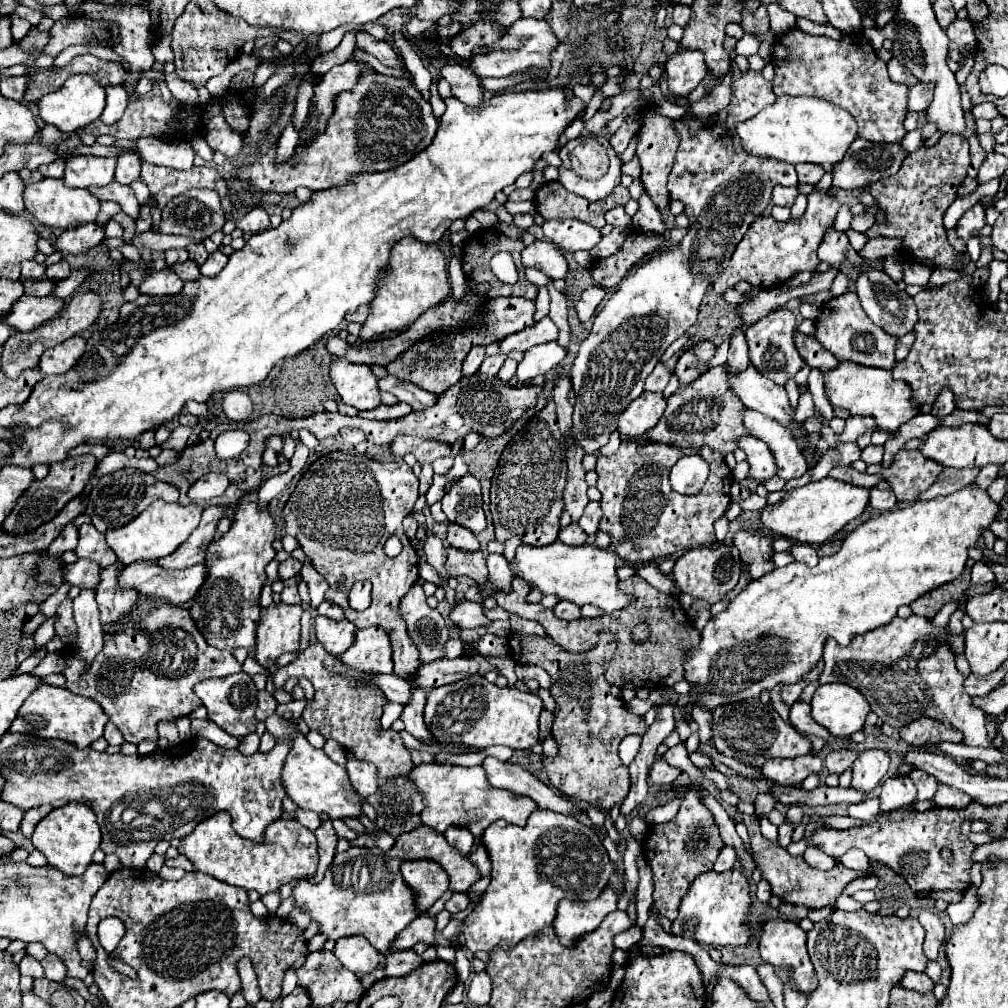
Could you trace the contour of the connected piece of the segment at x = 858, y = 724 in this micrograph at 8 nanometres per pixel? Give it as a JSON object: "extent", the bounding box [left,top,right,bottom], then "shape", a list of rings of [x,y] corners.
{"extent":[811,683,871,737],"shape":[[[843,683],[817,687],[811,707],[813,719],[837,737],[849,737],[851,733],[863,729],[871,711],[867,699],[857,689]]]}

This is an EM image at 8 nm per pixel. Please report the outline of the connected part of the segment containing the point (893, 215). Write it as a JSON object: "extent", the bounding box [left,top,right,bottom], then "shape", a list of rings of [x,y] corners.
{"extent":[867,135,969,269],"shape":[[[943,135],[933,147],[921,147],[909,153],[901,169],[871,185],[871,195],[887,213],[885,225],[875,225],[867,231],[869,237],[901,237],[903,251],[923,265],[943,265],[949,269],[961,269],[959,255],[947,241],[947,231],[943,227],[943,213],[957,197],[959,183],[967,177],[969,167],[969,143],[963,135]]]}

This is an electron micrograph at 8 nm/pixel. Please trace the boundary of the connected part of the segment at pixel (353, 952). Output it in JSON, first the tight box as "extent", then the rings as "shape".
{"extent":[333,935,379,975],"shape":[[[361,935],[337,939],[333,953],[345,969],[349,969],[357,975],[371,973],[379,965],[379,951],[373,949],[371,943],[367,943],[365,937],[361,937]]]}

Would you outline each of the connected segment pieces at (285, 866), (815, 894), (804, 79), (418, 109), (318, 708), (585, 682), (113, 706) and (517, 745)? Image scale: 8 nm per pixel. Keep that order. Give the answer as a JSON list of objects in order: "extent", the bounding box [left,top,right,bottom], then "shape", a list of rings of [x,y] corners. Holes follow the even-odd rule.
[{"extent":[179,811,319,895],"shape":[[[219,811],[201,821],[191,835],[181,839],[179,853],[185,855],[197,871],[207,873],[223,883],[243,887],[247,891],[255,889],[259,895],[277,891],[281,885],[291,883],[293,879],[311,879],[319,863],[315,833],[303,827],[299,821],[275,819],[267,825],[263,841],[255,843],[235,833],[227,811]]]},{"extent":[747,815,861,909],"shape":[[[747,815],[747,831],[749,831],[749,843],[751,843],[751,851],[753,851],[753,859],[763,875],[763,879],[769,881],[773,895],[781,897],[787,903],[793,905],[807,905],[811,909],[815,907],[825,907],[825,905],[835,905],[835,899],[841,895],[843,887],[853,881],[855,877],[861,877],[859,871],[851,871],[847,867],[843,867],[841,863],[835,865],[831,871],[819,871],[809,867],[803,857],[793,857],[787,853],[787,849],[779,847],[777,841],[769,841],[765,837],[761,837],[759,831],[759,821],[755,815]]]},{"extent":[771,29,907,143],"shape":[[[791,29],[773,45],[771,63],[775,67],[775,95],[811,95],[825,99],[849,111],[859,123],[859,137],[873,143],[899,143],[907,133],[903,119],[907,115],[907,85],[891,83],[887,65],[877,57],[863,33],[831,39]]]},{"extent":[233,61,437,195],"shape":[[[359,61],[359,65],[367,69],[359,73],[355,89],[335,97],[335,109],[323,133],[311,137],[285,163],[275,161],[277,143],[273,143],[269,151],[259,155],[253,163],[235,167],[233,177],[277,195],[293,193],[297,187],[321,191],[333,185],[343,185],[353,175],[399,167],[429,147],[437,131],[437,117],[433,115],[431,103],[415,89],[411,81],[381,75],[369,69],[369,63],[365,61]]]},{"extent":[275,643,413,783],"shape":[[[313,643],[293,663],[281,667],[275,673],[275,689],[281,687],[281,677],[285,677],[285,681],[291,677],[307,677],[313,683],[315,705],[309,705],[303,711],[305,723],[309,729],[319,731],[325,739],[333,739],[349,749],[357,759],[373,763],[377,767],[379,783],[385,783],[391,777],[401,777],[413,769],[409,751],[405,749],[401,737],[395,731],[383,731],[383,735],[379,733],[379,719],[387,699],[379,689],[375,689],[375,685],[369,683],[369,673],[347,669],[347,665],[327,653],[323,645]]]},{"extent":[509,635,647,813],"shape":[[[509,635],[513,659],[527,665],[545,665],[551,673],[551,697],[555,699],[553,737],[559,745],[557,755],[543,757],[543,769],[555,789],[565,793],[569,799],[585,801],[601,811],[609,813],[619,801],[623,801],[631,787],[629,769],[621,763],[617,747],[629,733],[645,735],[647,723],[643,717],[633,715],[625,709],[623,701],[609,693],[605,669],[617,645],[609,643],[609,637],[601,647],[587,653],[567,653],[559,649],[551,637],[539,635]],[[567,671],[567,685],[563,673]],[[567,687],[567,691],[565,691]]]},{"extent":[55,597,241,743],"shape":[[[69,597],[59,605],[59,621],[55,625],[56,635],[61,635],[65,641],[65,687],[77,695],[95,699],[129,743],[157,739],[155,725],[159,721],[187,717],[201,707],[203,703],[193,691],[199,681],[241,671],[241,665],[229,651],[207,645],[187,609],[163,601],[147,601],[145,597],[137,599],[127,617],[105,625],[105,629],[113,633],[105,635],[103,651],[89,667],[85,667],[81,659],[75,657],[77,626],[71,621],[71,605],[73,601]]]},{"extent":[425,675,541,749],"shape":[[[481,675],[431,689],[425,705],[425,725],[439,743],[465,743],[485,749],[489,745],[507,745],[511,749],[529,749],[537,743],[541,699],[535,693],[523,693],[515,687],[499,689],[483,681]],[[485,683],[485,693],[483,693]]]}]

